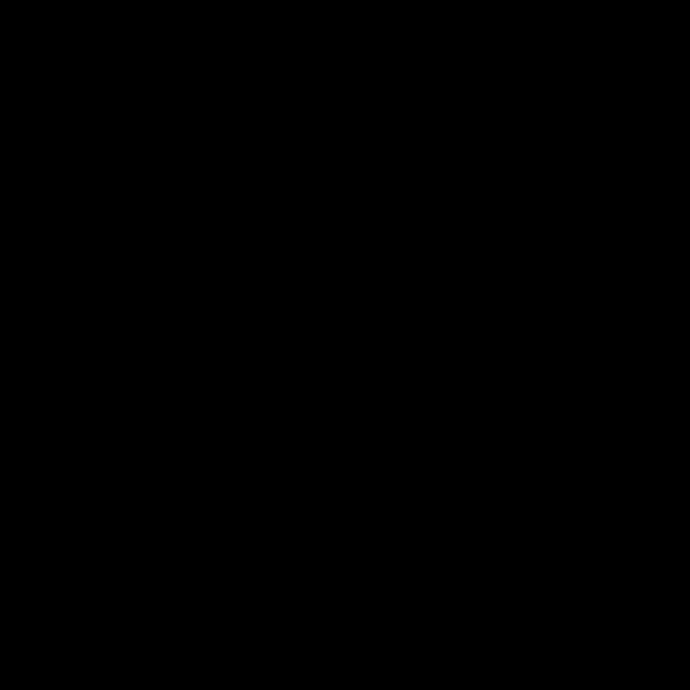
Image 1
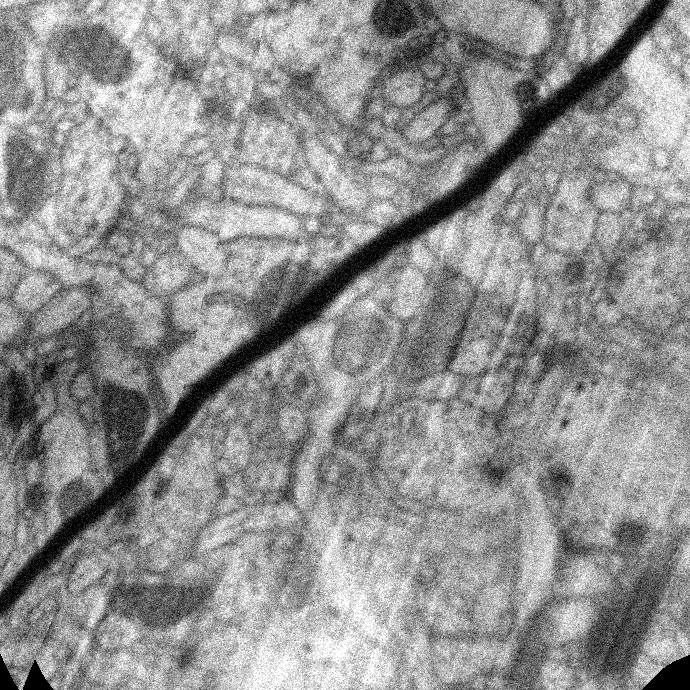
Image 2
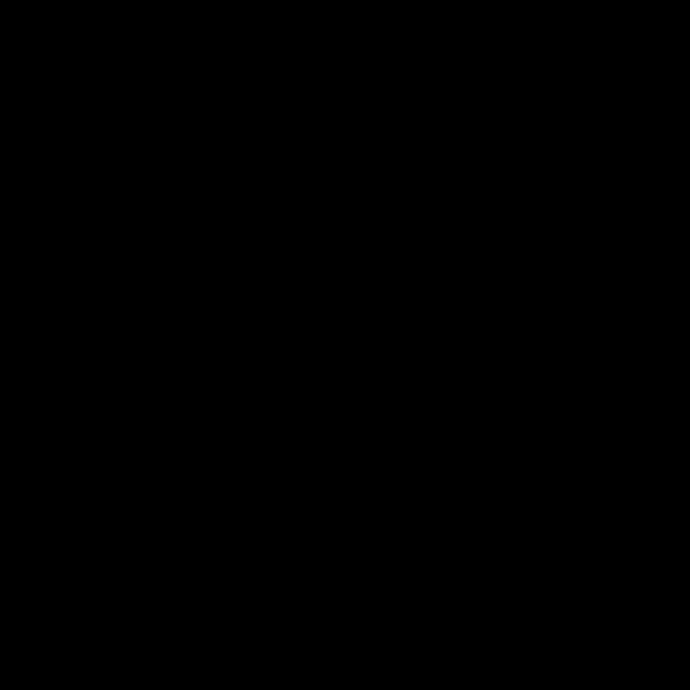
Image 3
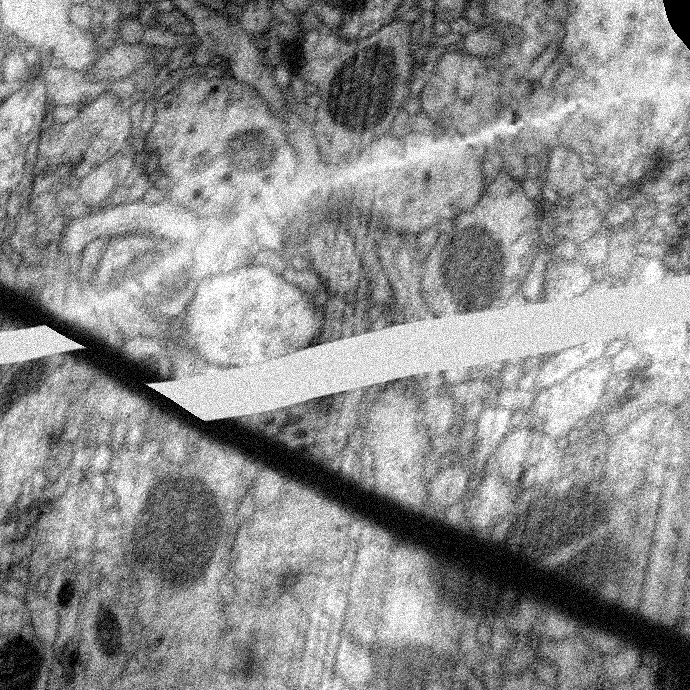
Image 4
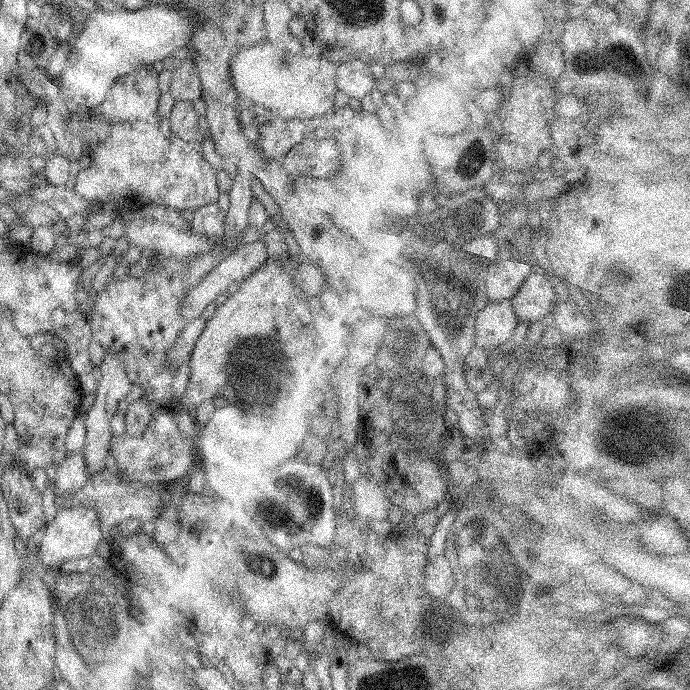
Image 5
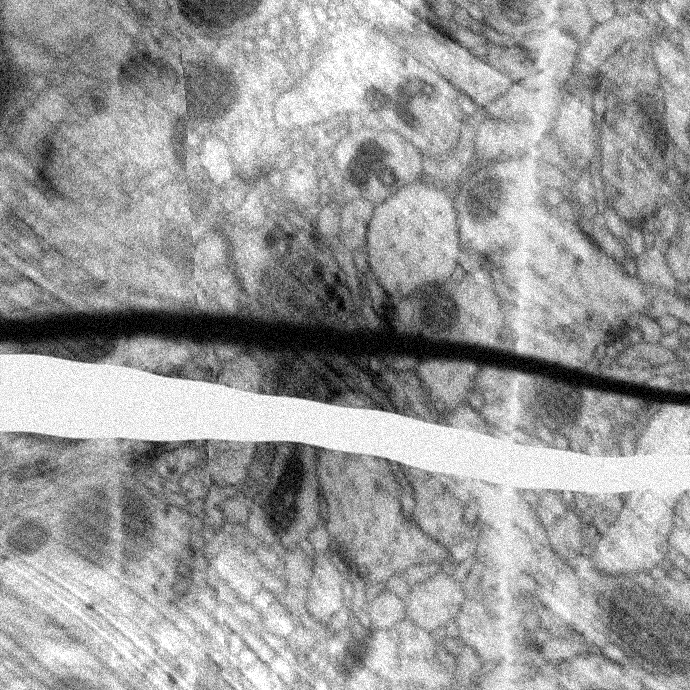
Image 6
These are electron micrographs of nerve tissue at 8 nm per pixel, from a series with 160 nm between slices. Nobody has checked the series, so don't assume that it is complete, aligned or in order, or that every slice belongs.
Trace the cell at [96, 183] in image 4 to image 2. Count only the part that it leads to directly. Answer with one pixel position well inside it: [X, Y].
[32, 290]

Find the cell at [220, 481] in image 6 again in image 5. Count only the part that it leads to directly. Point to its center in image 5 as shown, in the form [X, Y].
[502, 276]

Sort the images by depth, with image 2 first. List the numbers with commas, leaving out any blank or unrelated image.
2, 5, 6, 4

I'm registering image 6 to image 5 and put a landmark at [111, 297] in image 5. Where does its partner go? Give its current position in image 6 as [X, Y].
[595, 307]

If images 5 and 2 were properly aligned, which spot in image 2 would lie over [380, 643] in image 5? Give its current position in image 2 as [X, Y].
[149, 549]

